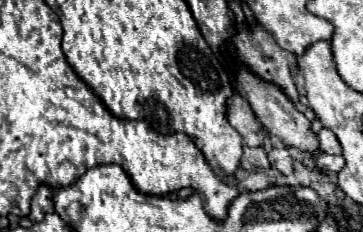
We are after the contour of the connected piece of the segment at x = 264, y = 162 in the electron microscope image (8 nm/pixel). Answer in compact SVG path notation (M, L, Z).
M244 146L242 168L246 168L246 170L270 168L270 162L268 162L268 158L266 158L266 150L264 150L264 148L250 148L250 146Z

